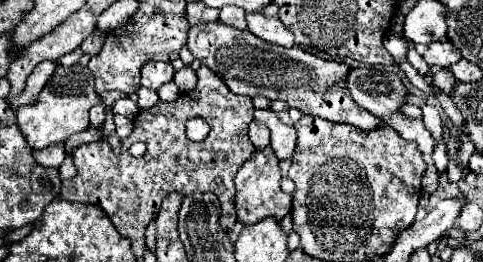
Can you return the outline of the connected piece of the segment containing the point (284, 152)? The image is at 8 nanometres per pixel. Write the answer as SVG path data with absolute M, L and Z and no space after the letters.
M269 108L255 110L255 120L265 124L271 130L271 148L279 160L289 160L295 154L297 146L297 132L293 126L283 124L275 112Z

